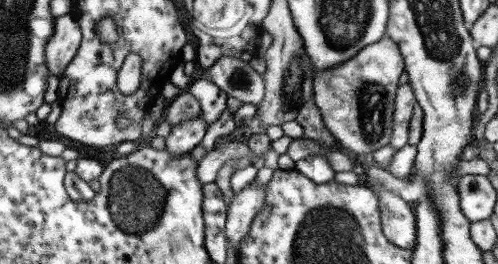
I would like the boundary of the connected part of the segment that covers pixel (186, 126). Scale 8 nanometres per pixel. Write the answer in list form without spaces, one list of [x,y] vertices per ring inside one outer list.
[[[200,117],[182,121],[177,126],[171,127],[169,134],[165,137],[166,151],[170,157],[176,159],[192,151],[200,143],[205,127]]]

